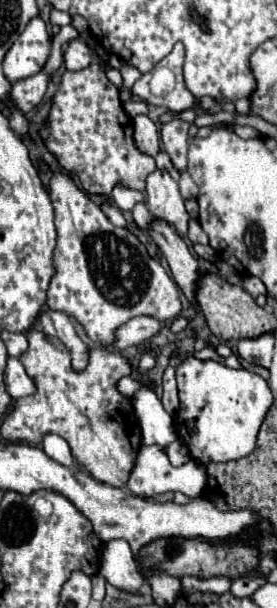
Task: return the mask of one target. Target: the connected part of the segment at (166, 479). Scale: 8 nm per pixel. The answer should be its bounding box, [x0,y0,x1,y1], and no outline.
[127,446,207,498]

